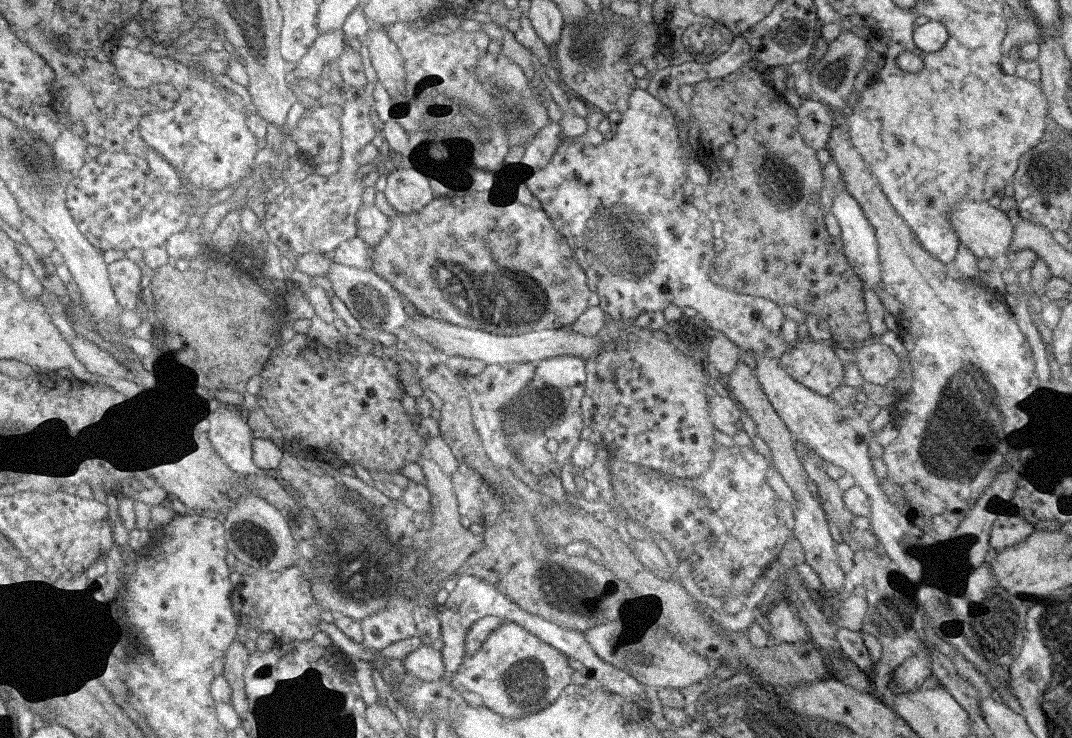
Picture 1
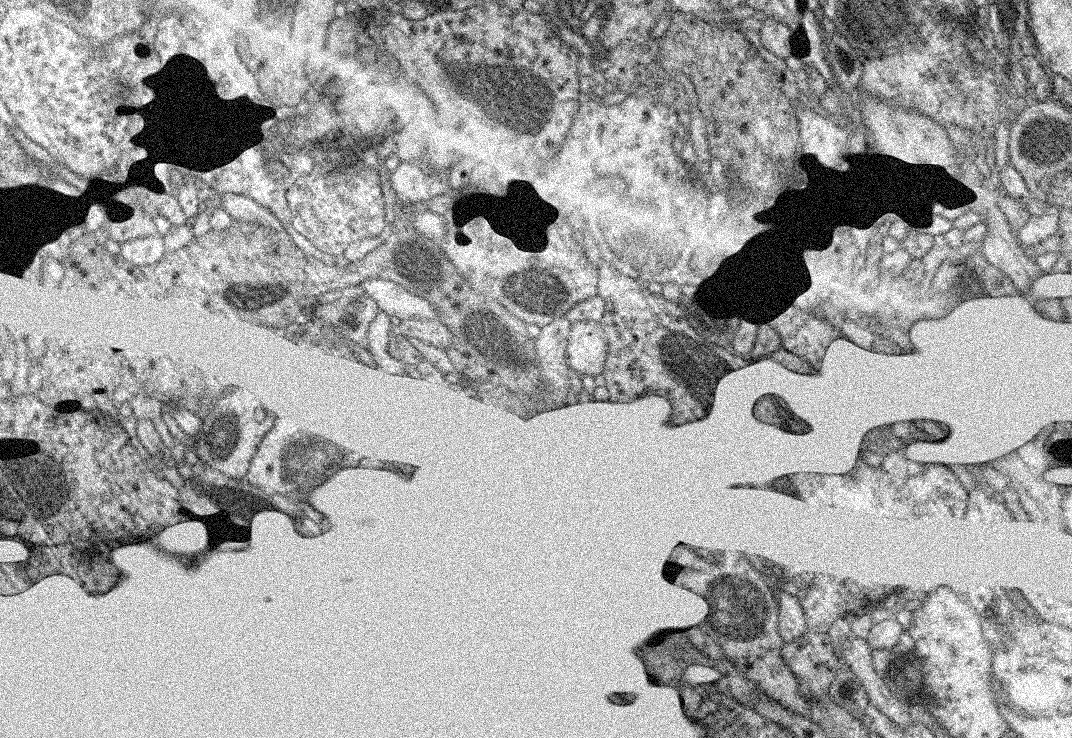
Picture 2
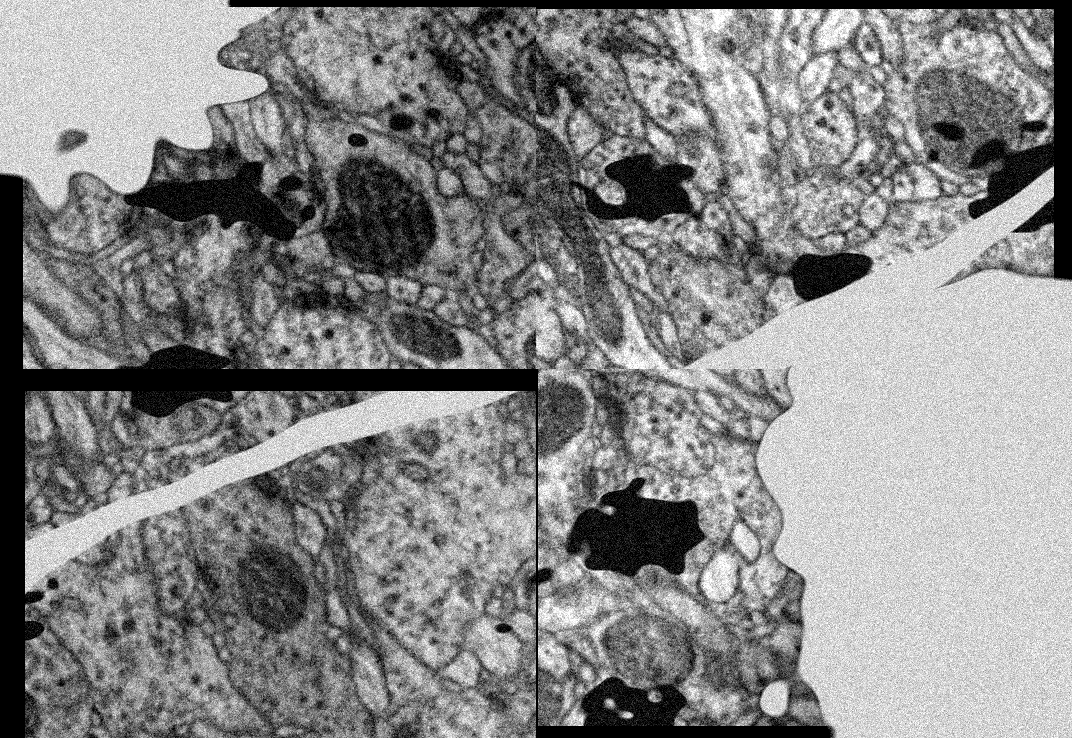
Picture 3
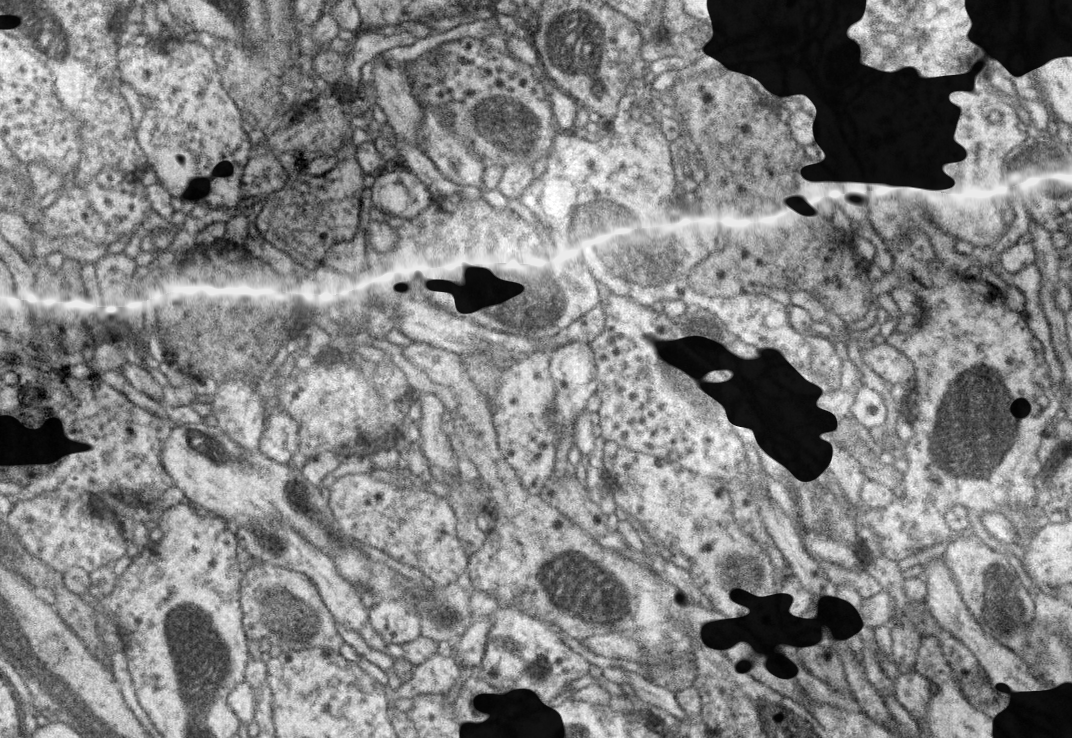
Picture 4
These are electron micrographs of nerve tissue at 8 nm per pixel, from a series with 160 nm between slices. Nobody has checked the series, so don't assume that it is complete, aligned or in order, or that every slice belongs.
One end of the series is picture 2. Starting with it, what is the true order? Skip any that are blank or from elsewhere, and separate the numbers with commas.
2, 4, 1, 3

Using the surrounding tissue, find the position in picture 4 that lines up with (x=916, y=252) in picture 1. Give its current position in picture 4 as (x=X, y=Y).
(x=925, y=251)

